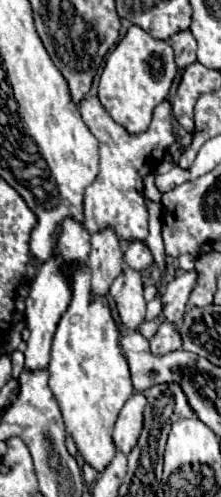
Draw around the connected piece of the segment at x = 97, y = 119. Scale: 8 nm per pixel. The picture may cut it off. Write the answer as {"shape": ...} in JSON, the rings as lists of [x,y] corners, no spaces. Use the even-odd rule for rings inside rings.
{"shape":[[[85,97],[79,105],[81,117],[99,139],[99,175],[85,189],[85,227],[89,233],[103,231],[111,227],[119,241],[145,241],[147,239],[147,207],[143,199],[143,177],[151,173],[165,157],[171,143],[175,143],[171,129],[171,103],[161,101],[155,111],[147,131],[131,135],[125,127],[113,121],[107,109],[97,97]]]}

